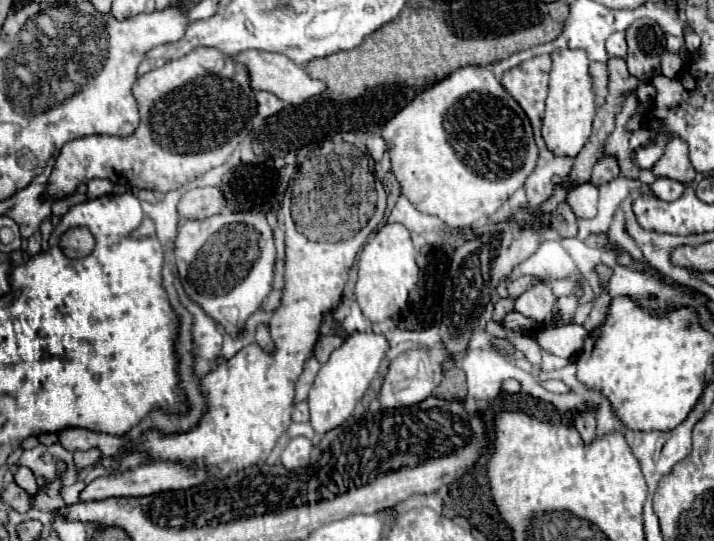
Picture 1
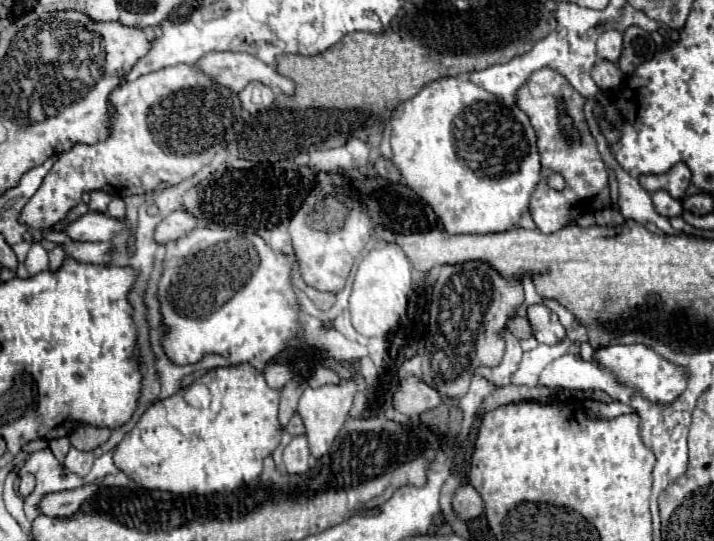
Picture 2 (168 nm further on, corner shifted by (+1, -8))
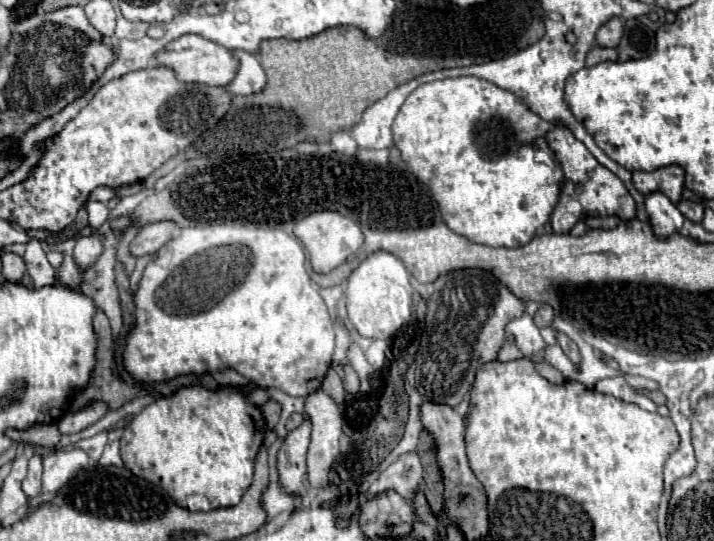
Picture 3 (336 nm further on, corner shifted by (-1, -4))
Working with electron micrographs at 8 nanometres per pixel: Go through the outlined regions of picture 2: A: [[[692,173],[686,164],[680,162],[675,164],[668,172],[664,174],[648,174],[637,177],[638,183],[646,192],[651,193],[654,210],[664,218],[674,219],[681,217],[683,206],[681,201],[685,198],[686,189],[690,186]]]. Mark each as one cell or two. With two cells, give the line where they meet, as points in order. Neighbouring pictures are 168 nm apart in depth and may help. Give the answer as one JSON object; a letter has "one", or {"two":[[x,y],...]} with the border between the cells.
{"A":{"two":[[651,193],[658,189],[663,189],[680,201]]}}

